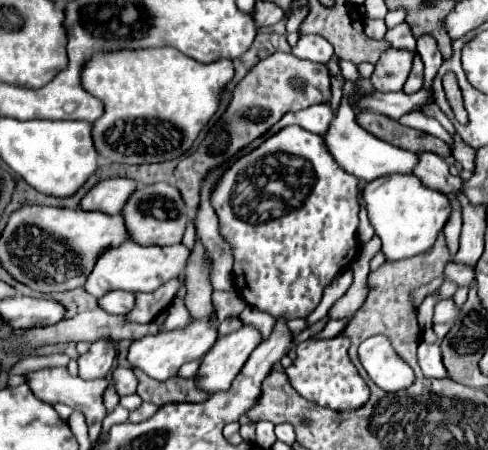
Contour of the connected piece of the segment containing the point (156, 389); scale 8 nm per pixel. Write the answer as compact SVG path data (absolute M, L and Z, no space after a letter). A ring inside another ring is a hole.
M134 369L134 373L138 375L138 381L140 381L138 395L142 397L142 401L150 401L158 407L162 407L166 403L200 403L200 401L206 401L206 397L208 397L206 393L196 389L194 377L192 379L172 377L168 381L156 381L136 369Z

